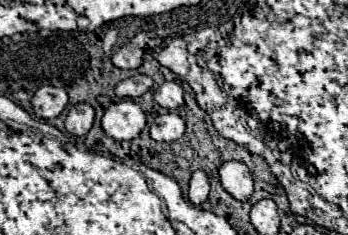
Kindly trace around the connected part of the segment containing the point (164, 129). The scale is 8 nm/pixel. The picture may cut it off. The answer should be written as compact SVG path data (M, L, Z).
M166 113L154 119L150 137L154 141L176 141L184 135L184 119L178 113Z

